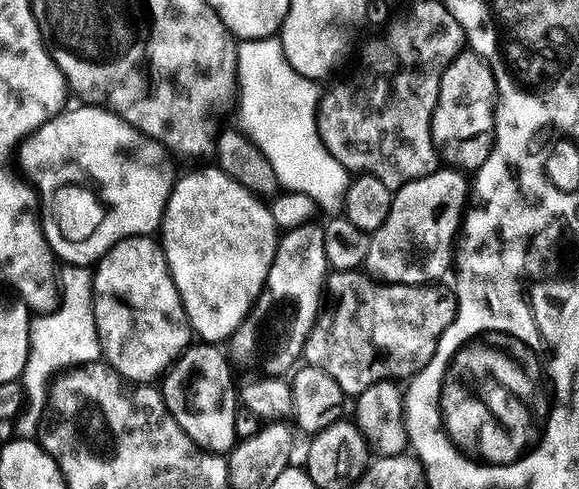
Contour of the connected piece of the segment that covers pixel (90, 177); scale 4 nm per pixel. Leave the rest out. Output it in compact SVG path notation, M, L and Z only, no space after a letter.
M87 104L77 107L38 127L19 147L18 155L28 162L27 177L38 191L38 217L50 248L58 252L61 263L91 267L123 238L152 236L159 231L174 185L173 159L161 142L147 138L111 110Z

